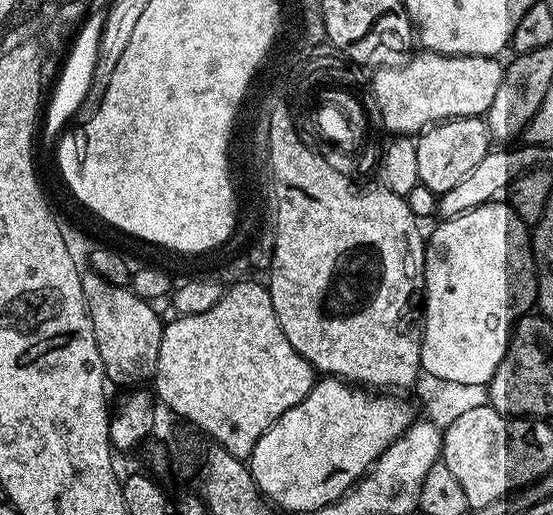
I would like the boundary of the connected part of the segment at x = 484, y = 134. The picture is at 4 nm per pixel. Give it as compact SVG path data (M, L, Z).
M459 116L453 120L441 120L431 128L424 129L416 140L419 184L437 194L450 190L457 182L462 182L462 177L469 170L474 170L474 166L478 166L482 158L486 158L492 143L487 119L478 116Z

